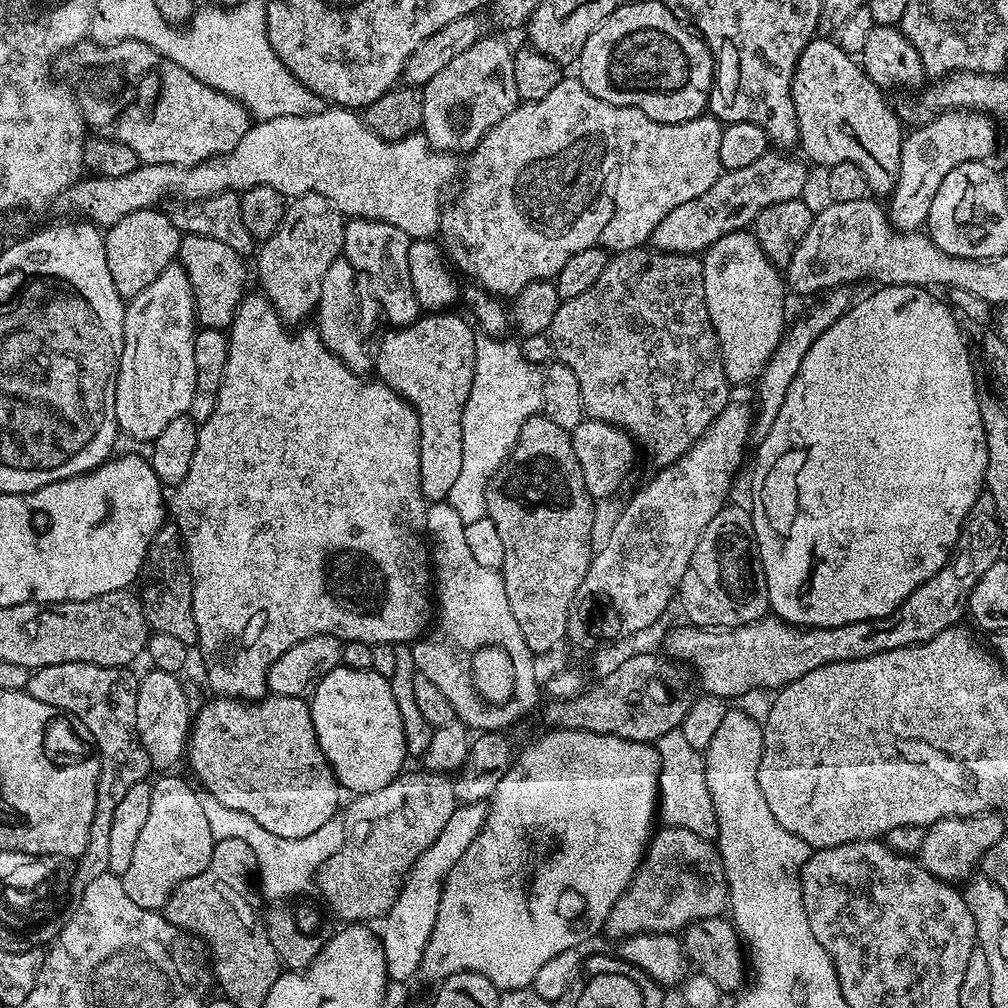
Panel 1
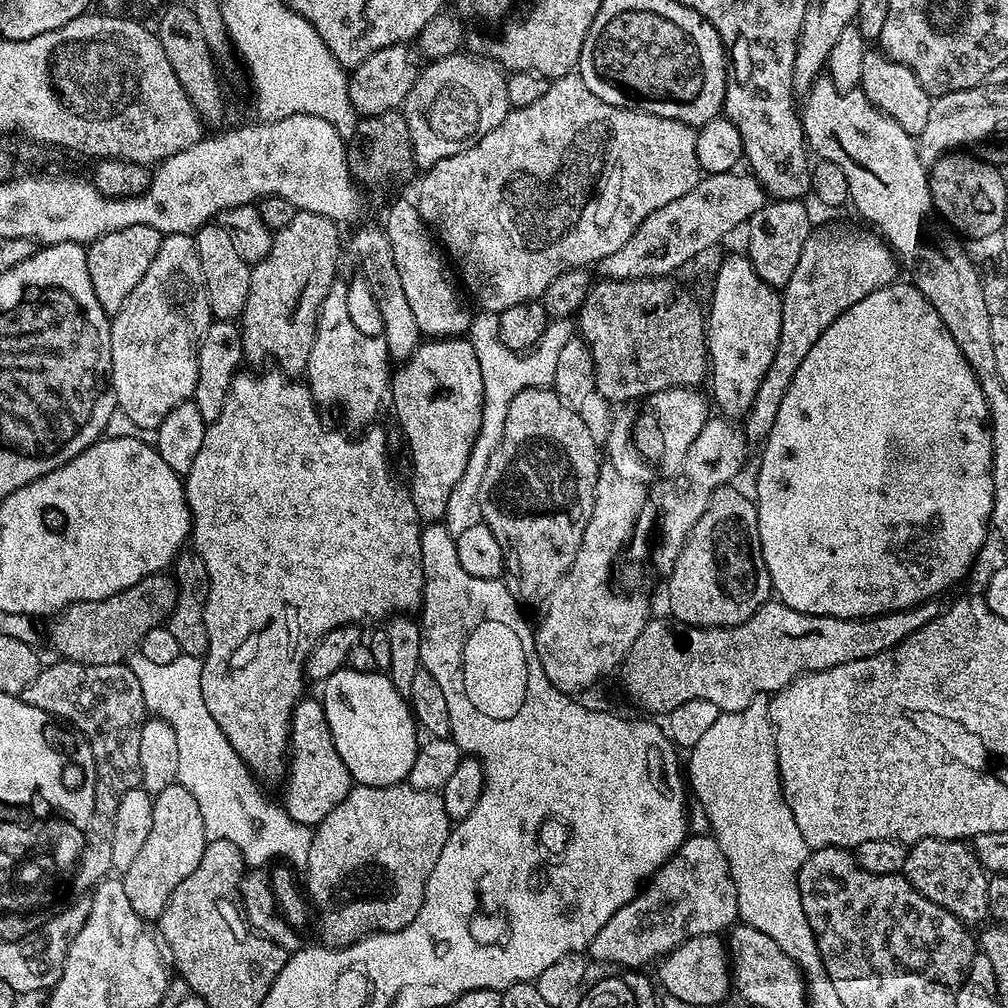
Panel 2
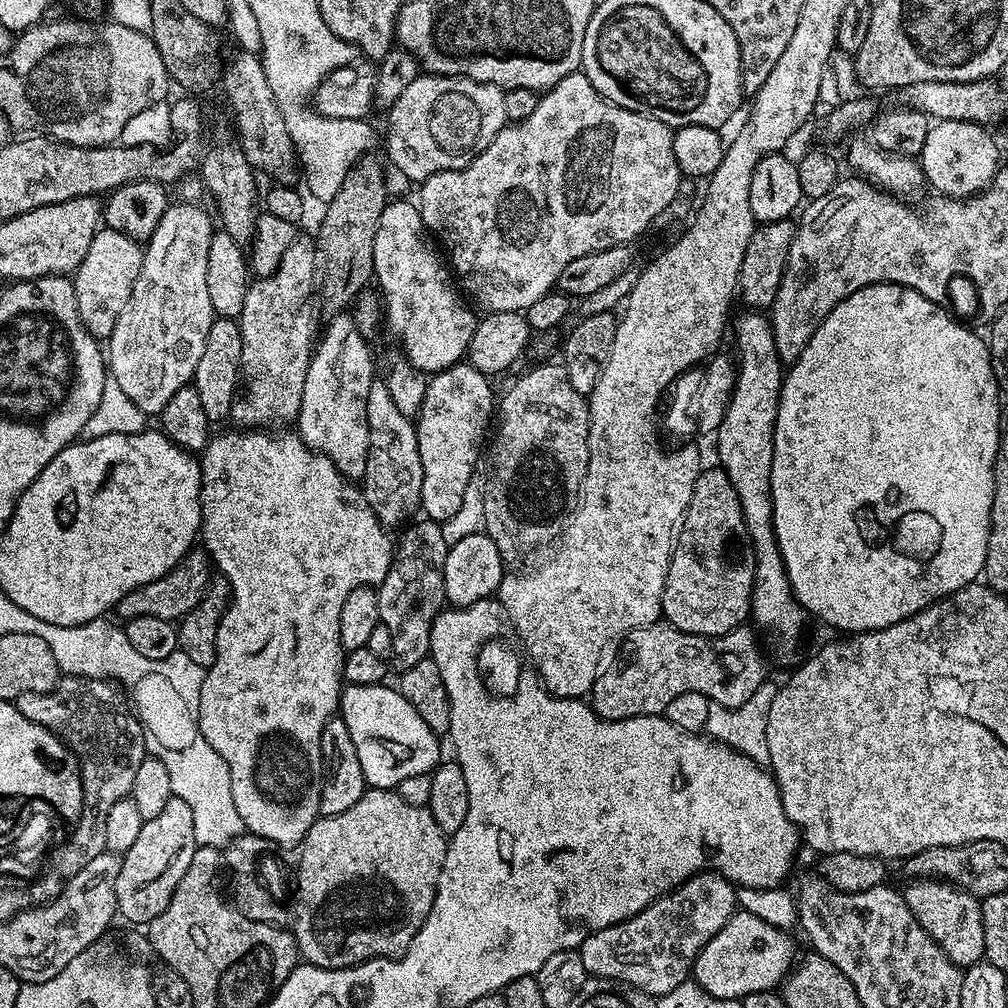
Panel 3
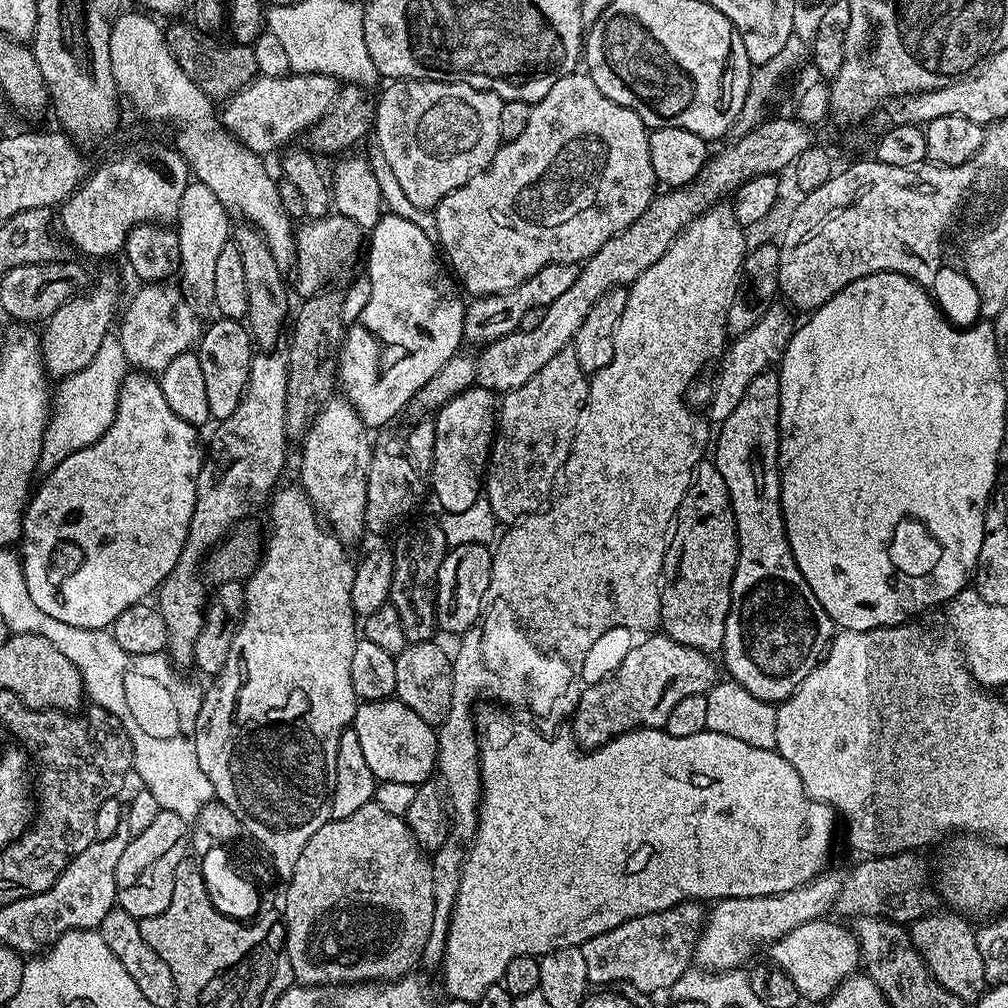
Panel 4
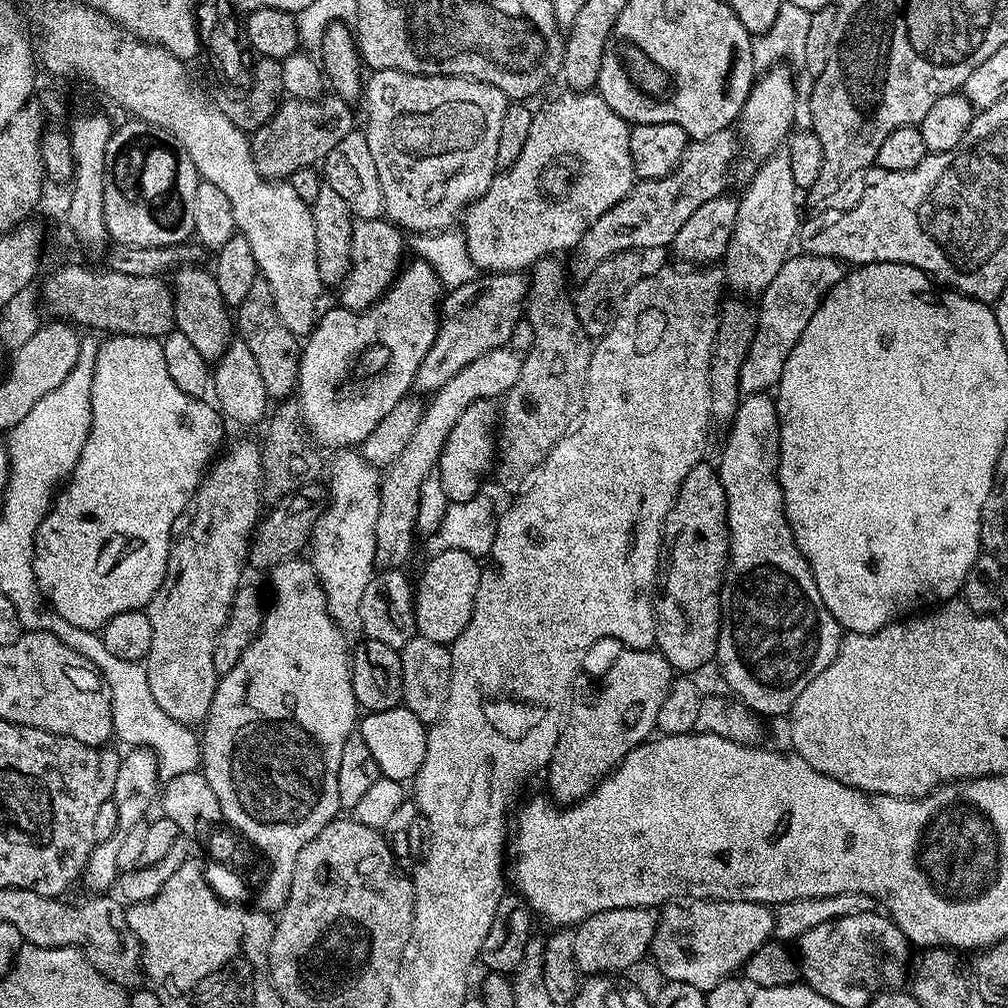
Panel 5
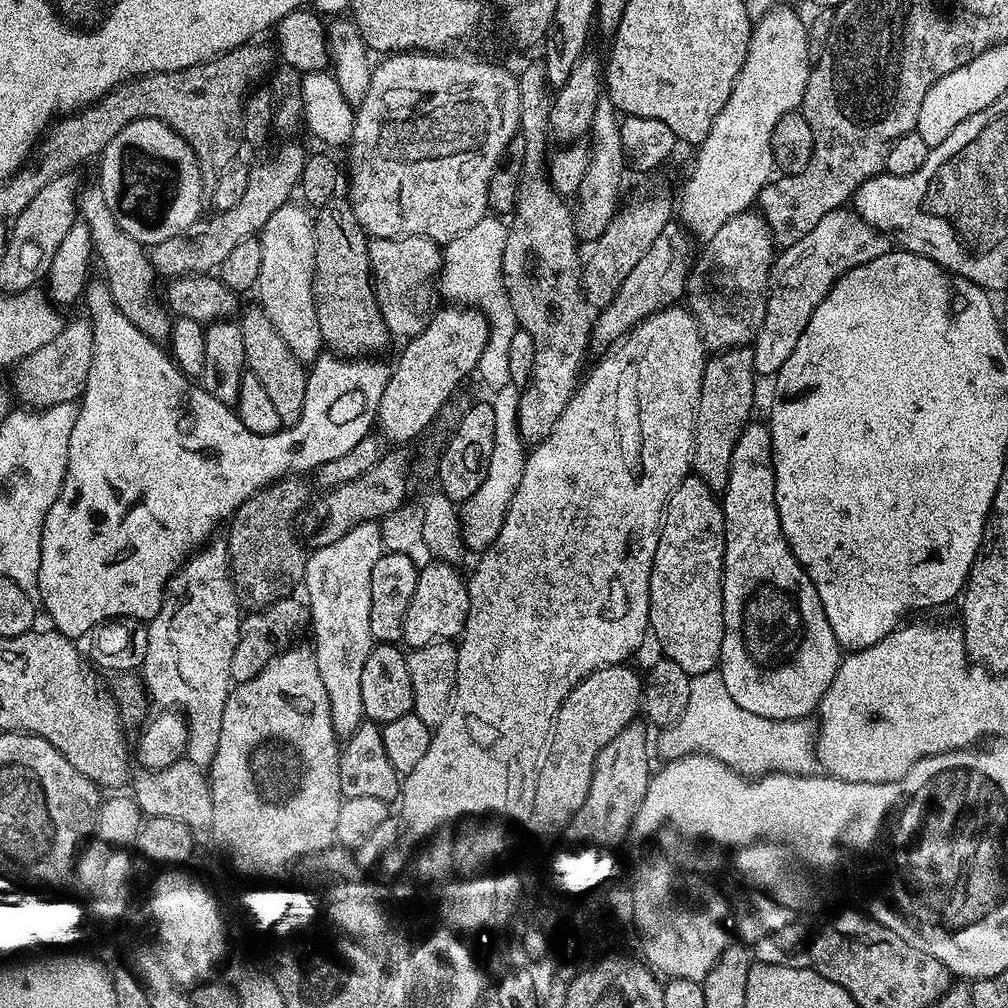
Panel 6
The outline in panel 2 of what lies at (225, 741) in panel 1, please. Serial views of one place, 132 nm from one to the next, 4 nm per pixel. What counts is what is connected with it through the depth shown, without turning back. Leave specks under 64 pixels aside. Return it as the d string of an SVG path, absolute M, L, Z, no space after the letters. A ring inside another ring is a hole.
M301 698L292 711L292 725L288 731L288 747L290 755L286 760L286 779L284 784L284 801L282 807L295 824L315 826L346 798L348 791L354 787L350 770L346 770L346 762L338 755L338 746L334 746L334 738L330 734L330 722L326 722L326 710L319 699Z

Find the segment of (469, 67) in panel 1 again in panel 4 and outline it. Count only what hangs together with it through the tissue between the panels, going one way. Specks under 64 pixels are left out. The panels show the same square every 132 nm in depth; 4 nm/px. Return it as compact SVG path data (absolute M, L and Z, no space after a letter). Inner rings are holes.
M394 80L387 86L389 88L379 93L376 101L374 144L386 154L410 202L420 208L435 209L443 196L458 190L458 186L470 182L470 178L490 166L502 143L498 134L498 118L502 115L504 101L493 92L445 80Z

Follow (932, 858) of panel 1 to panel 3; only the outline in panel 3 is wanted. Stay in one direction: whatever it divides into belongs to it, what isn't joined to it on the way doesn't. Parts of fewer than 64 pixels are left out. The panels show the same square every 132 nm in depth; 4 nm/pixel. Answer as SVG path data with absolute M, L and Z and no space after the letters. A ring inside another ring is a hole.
M912 878L902 888L910 914L918 918L922 930L938 942L938 946L961 970L984 960L984 931L982 930L981 901L966 890L955 888L944 880Z

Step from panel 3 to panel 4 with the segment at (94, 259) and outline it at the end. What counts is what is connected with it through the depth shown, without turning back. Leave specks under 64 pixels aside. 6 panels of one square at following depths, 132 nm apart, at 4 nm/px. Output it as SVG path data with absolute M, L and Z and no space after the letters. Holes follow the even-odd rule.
M104 276L100 281L93 283L91 287L67 300L55 314L43 325L42 351L44 354L44 370L52 378L73 376L78 370L86 370L98 354L102 346L102 338L110 334L111 326L118 316L116 303L120 296L116 293L116 280L112 276Z

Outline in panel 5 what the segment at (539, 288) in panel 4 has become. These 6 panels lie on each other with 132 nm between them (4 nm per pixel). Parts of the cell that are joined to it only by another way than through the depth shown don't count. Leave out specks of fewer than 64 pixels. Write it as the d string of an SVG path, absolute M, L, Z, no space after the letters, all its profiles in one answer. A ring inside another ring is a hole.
M524 272L480 274L449 291L438 309L440 329L416 371L415 391L420 394L437 392L458 374L458 370L470 366L474 358L510 345L510 334L514 334L514 326L518 326L525 315L527 299L528 282Z

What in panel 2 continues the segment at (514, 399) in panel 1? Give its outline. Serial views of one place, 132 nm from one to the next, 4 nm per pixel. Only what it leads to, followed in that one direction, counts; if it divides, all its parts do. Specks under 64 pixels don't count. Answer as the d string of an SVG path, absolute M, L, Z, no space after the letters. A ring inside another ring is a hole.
M477 311L472 317L472 324L466 333L466 339L474 346L478 354L478 367L482 369L482 424L478 426L478 436L474 438L474 446L470 450L470 462L466 462L466 470L462 470L462 478L458 478L454 490L450 490L450 499L446 502L446 514L442 523L452 536L462 534L462 530L470 530L470 526L481 523L480 519L480 487L482 474L486 474L486 462L490 462L490 454L502 440L502 430L506 426L506 410L510 410L510 402L522 390L527 388L547 388L554 378L554 369L558 366L558 354L566 342L574 339L574 324L571 319L552 320L536 347L521 354L512 352L500 340L500 317L495 312Z

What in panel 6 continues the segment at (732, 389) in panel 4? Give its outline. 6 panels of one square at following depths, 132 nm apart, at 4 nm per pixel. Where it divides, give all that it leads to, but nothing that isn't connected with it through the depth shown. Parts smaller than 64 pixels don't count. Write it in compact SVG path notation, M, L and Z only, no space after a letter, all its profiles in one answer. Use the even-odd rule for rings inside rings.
M837 210L826 214L826 218L822 218L822 222L818 222L818 226L814 226L814 230L810 230L810 234L806 234L806 238L787 245L781 251L784 253L781 256L779 253L775 257L772 273L768 275L766 318L762 318L762 326L751 345L754 350L754 366L757 377L772 378L775 377L778 370L782 370L782 365L786 363L786 358L790 358L794 346L798 346L798 338L802 338L802 330L806 330L806 322L810 322L810 314L814 314L818 302L822 302L822 298L826 298L826 294L830 294L830 290L838 282L838 278L842 278L842 274L854 270L854 266L862 266L882 254L886 254L890 250L888 239L889 237L885 233L877 232L865 220L860 219L855 211Z

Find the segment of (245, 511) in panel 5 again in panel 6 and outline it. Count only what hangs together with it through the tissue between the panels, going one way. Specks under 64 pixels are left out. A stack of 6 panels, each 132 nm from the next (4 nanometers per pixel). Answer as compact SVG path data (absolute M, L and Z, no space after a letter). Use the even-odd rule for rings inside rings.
M223 539L215 540L193 552L168 581L158 614L147 621L148 641L142 665L142 679L149 697L155 703L157 700L161 709L181 713L188 723L188 737L184 747L186 759L201 770L211 769L214 754L218 754L222 710L226 710L228 696L234 687L230 658L234 658L234 646L238 646L238 630L242 619L242 605L236 597L236 587L232 581L232 556Z

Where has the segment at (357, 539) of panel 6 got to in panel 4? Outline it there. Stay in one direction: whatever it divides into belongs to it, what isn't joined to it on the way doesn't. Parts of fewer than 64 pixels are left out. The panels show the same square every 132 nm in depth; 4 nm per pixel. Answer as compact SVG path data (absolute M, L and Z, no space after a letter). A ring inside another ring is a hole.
M329 398L320 405L320 412L310 421L308 431L302 437L304 449L300 452L300 480L299 487L312 500L317 513L322 517L323 523L335 532L341 540L351 542L360 535L365 535L364 519L366 518L367 476L371 466L373 445L368 445L369 429L356 413L352 403L347 398Z

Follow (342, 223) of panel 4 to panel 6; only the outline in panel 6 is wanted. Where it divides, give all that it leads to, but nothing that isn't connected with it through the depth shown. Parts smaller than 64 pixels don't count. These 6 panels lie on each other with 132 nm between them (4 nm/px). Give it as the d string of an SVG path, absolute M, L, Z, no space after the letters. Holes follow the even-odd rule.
M378 236L369 239L368 257L372 267L376 301L380 307L382 318L388 326L389 333L393 337L404 336L403 338L422 334L422 330L426 330L426 326L432 321L432 315L438 311L438 305L442 300L441 291L438 287L444 260L441 245L434 243L433 240L425 236L395 236L394 238Z

